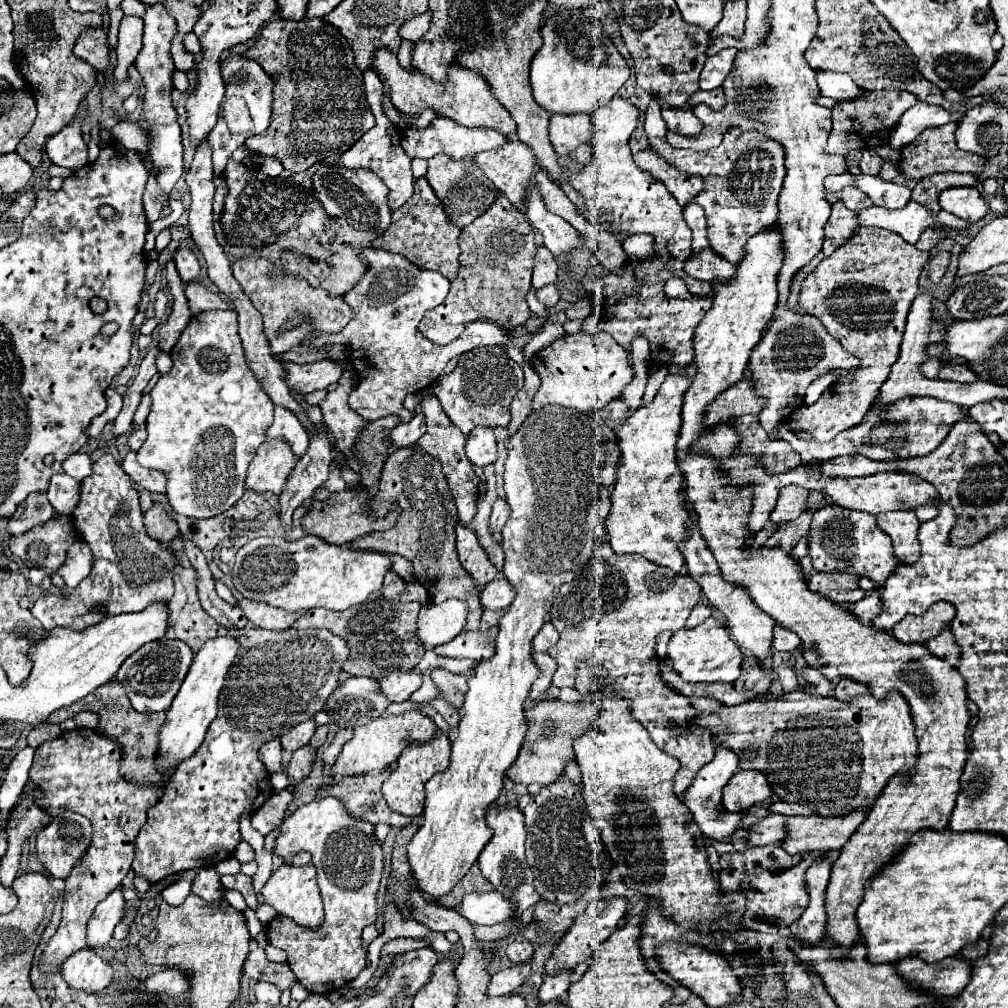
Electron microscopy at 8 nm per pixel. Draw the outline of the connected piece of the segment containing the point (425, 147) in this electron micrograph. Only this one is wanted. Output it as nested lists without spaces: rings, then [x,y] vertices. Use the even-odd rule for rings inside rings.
[[[445,116],[435,118],[429,124],[429,128],[425,128],[425,130],[407,128],[401,134],[401,146],[407,152],[407,156],[411,156],[411,158],[425,158],[425,160],[429,160],[431,156],[435,156],[439,152],[445,152],[453,160],[461,160],[461,158],[475,156],[477,152],[483,152],[483,150],[499,148],[505,142],[507,142],[507,138],[501,138],[501,134],[497,134],[497,130],[489,130],[489,128],[485,128],[485,130],[469,130],[469,128],[463,128],[463,126],[459,126],[457,122],[453,122],[453,120],[445,118]]]

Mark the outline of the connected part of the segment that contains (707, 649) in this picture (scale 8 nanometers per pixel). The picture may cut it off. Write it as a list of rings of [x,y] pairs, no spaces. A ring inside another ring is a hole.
[[[713,616],[693,630],[677,630],[669,642],[667,656],[685,682],[735,682],[741,674],[741,650],[731,640],[729,630]]]

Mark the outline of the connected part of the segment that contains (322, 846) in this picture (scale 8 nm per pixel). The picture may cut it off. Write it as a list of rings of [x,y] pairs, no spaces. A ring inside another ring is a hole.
[[[327,796],[297,808],[291,816],[283,820],[279,828],[279,834],[273,846],[275,856],[281,856],[283,861],[290,865],[290,857],[303,850],[313,856],[313,864],[317,868],[317,880],[319,880],[323,902],[325,902],[325,922],[319,930],[303,930],[303,926],[297,926],[289,918],[279,916],[267,926],[267,936],[273,946],[287,952],[289,968],[311,994],[329,994],[331,990],[339,990],[347,982],[355,980],[357,974],[367,966],[367,950],[363,948],[361,932],[367,924],[373,924],[377,918],[375,894],[377,894],[381,872],[383,872],[383,848],[373,834],[373,824],[355,820],[353,816],[345,814],[345,808],[341,806],[341,802],[337,802],[337,798],[333,796]]]

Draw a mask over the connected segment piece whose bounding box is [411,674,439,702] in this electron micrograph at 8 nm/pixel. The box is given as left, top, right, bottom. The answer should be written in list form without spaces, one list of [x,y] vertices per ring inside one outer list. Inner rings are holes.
[[[425,674],[423,676],[423,686],[413,694],[413,702],[431,702],[433,698],[437,698],[439,696],[439,692],[437,692],[437,688],[433,686],[433,682],[431,682],[431,678]]]

